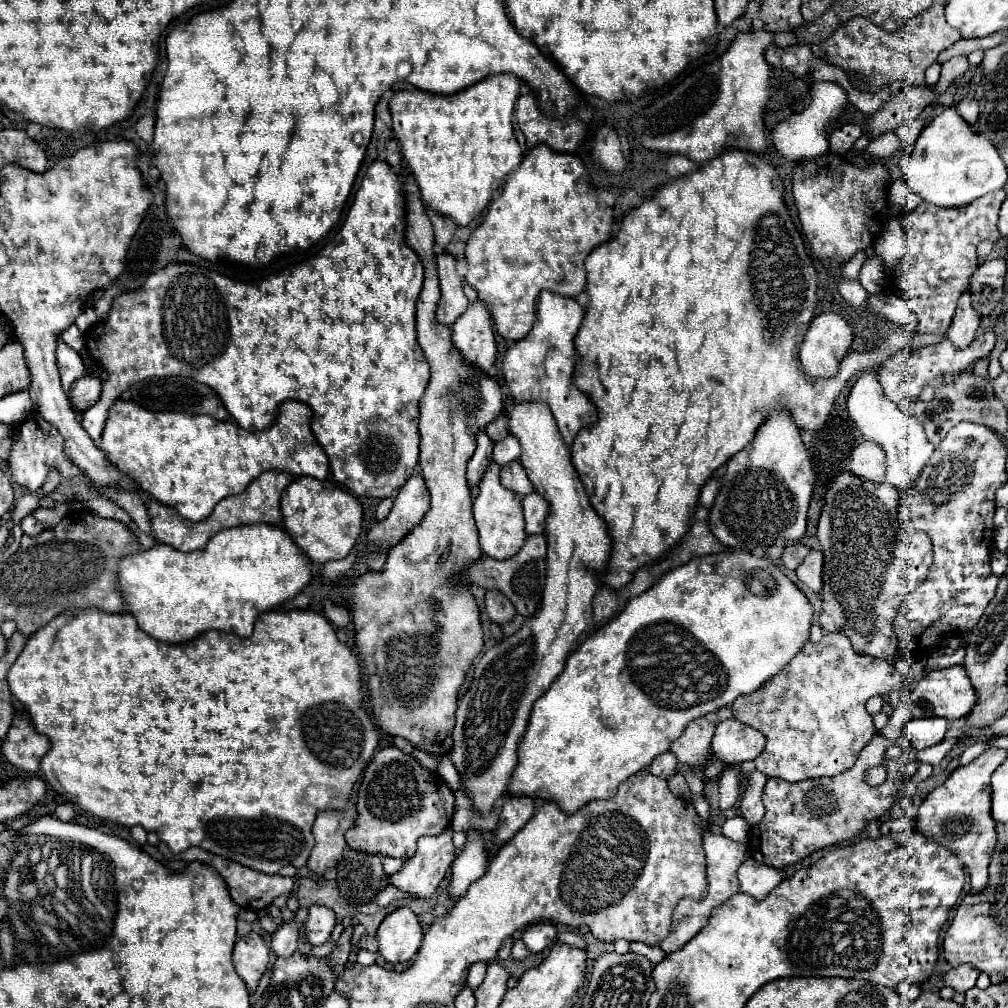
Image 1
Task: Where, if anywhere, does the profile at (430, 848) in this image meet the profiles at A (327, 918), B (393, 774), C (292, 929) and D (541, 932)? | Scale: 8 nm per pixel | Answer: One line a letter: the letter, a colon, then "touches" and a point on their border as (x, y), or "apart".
A: apart
B: touches (422, 836)
C: apart
D: apart

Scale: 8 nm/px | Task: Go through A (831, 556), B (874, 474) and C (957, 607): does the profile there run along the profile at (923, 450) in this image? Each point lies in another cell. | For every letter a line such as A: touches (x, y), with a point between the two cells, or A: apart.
A: touches (893, 486)
B: touches (883, 454)
C: touches (924, 467)

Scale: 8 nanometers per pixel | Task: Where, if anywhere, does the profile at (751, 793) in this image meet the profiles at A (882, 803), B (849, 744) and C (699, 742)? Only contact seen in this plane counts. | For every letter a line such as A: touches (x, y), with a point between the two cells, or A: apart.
A: touches (762, 803)
B: touches (762, 772)
C: apart

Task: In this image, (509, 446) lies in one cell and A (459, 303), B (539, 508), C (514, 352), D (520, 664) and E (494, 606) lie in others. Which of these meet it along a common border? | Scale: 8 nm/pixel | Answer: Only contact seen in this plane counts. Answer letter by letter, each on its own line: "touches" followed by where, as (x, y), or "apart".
A: apart
B: apart
C: apart
D: touches (518, 443)
E: apart

